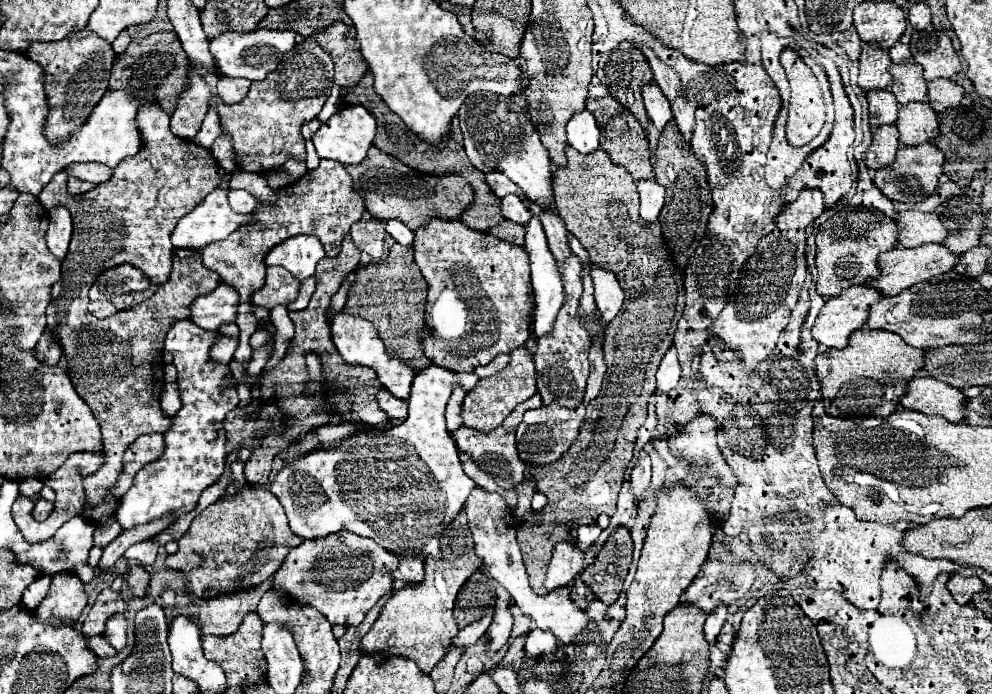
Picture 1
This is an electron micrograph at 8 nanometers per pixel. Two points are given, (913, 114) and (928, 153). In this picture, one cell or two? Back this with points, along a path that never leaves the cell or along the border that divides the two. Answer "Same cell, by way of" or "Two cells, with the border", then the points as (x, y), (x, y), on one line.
Two cells, with the border (901, 145), (917, 146), (920, 144), (925, 144), (926, 142), (933, 142)

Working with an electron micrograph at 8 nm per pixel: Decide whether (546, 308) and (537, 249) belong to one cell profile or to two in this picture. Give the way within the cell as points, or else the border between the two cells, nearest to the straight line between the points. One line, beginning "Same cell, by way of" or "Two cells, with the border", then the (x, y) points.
Same cell, by way of (544, 279)

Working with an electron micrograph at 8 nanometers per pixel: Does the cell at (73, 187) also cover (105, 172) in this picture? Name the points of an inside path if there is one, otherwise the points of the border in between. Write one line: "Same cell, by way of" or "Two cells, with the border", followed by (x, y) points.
Two cells, with the border (66, 176), (73, 176), (74, 178), (79, 178), (80, 180), (92, 182), (92, 184), (95, 185)

